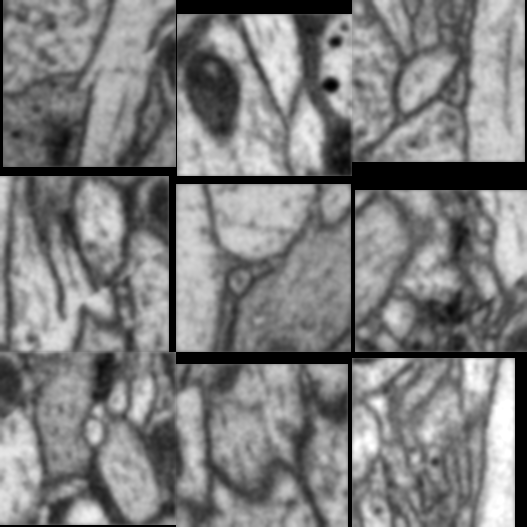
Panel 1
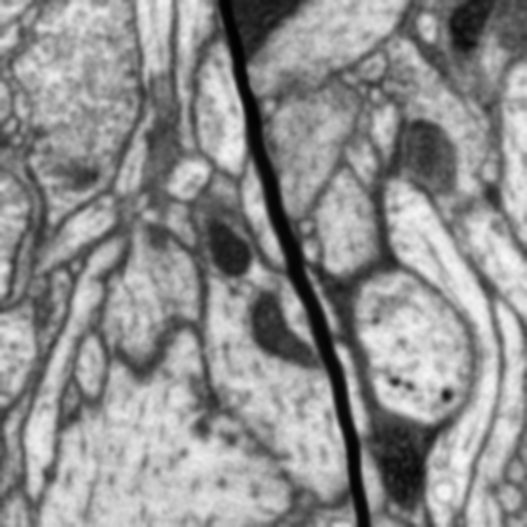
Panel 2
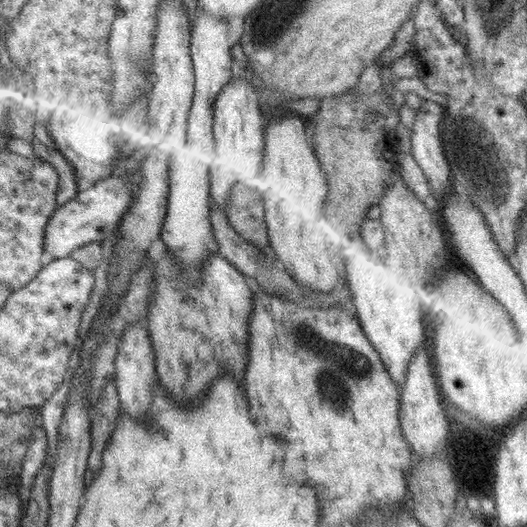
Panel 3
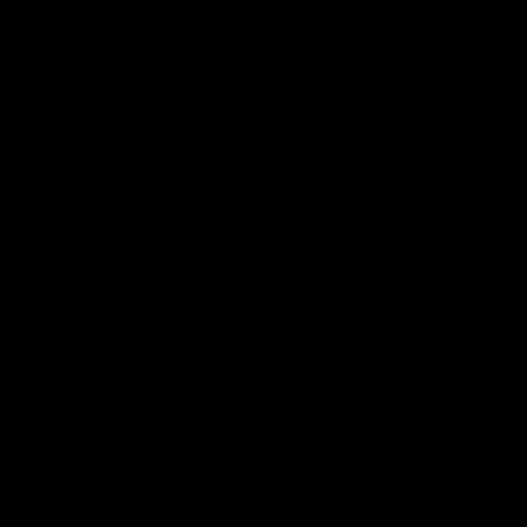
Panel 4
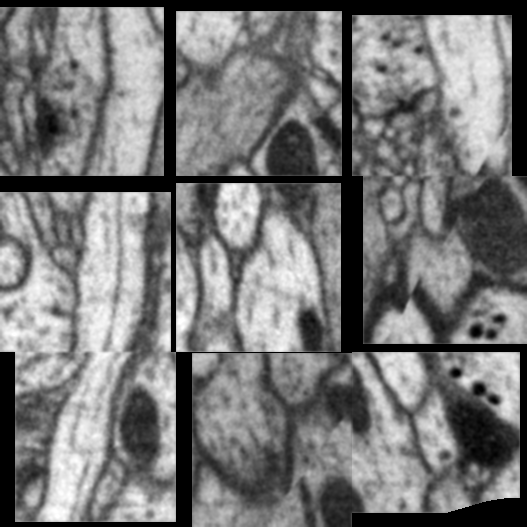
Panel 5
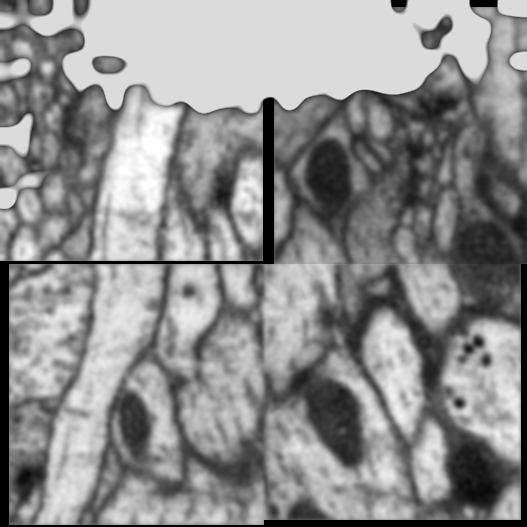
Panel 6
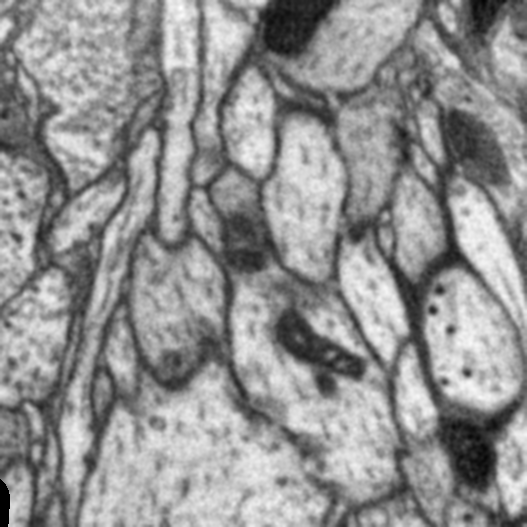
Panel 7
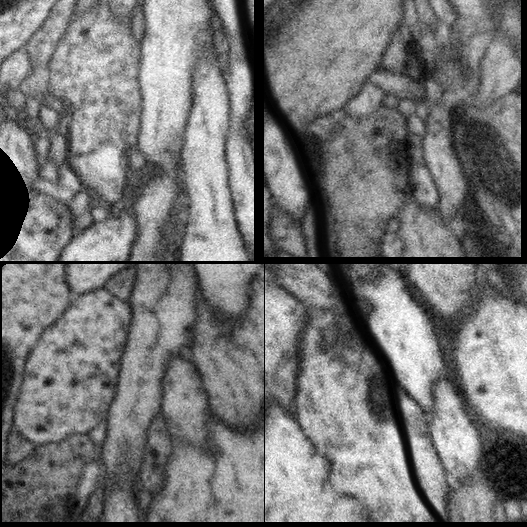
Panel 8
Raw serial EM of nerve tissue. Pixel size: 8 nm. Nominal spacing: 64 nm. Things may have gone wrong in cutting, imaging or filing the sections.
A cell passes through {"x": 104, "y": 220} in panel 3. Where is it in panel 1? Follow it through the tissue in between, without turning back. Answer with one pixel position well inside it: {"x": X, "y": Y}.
{"x": 420, "y": 79}

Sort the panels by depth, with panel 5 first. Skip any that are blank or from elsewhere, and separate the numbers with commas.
5, 6, 1, 8, 3, 7, 2

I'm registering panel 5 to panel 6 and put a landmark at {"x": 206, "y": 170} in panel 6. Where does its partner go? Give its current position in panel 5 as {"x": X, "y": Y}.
{"x": 188, "y": 168}

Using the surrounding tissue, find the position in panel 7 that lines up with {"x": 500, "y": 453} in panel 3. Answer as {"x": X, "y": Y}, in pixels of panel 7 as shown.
{"x": 500, "y": 451}

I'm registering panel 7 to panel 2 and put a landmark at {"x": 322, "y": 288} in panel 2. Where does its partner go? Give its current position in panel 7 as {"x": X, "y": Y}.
{"x": 393, "y": 279}

